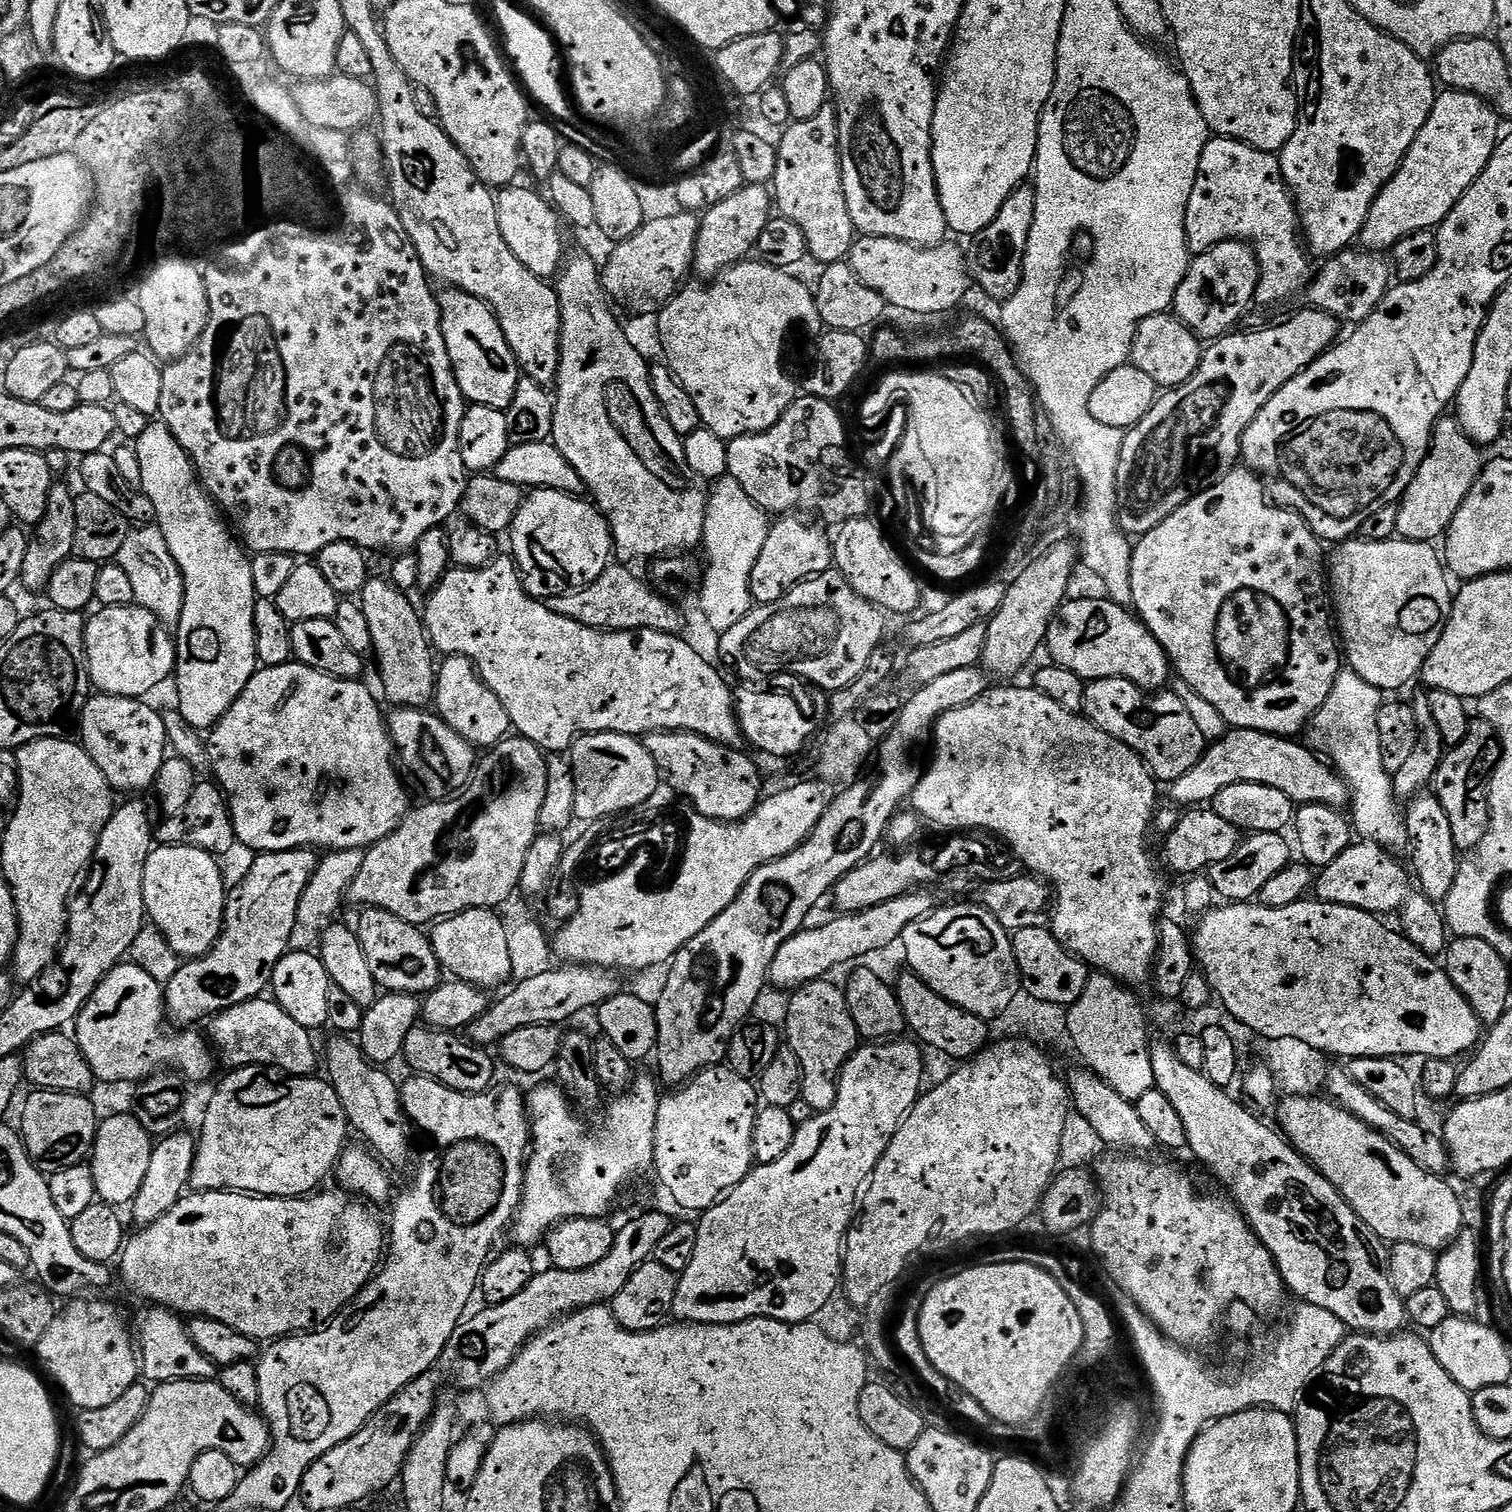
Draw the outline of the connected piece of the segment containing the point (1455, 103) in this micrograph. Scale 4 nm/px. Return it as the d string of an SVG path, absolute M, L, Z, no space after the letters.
M1444 90L1437 95L1434 106L1430 110L1430 118L1422 130L1418 130L1418 138L1410 146L1400 163L1400 169L1390 182L1374 198L1374 206L1370 206L1370 214L1360 231L1358 244L1361 249L1377 253L1387 253L1406 234L1427 232L1439 228L1440 223L1454 210L1454 206L1466 194L1466 190L1476 181L1478 174L1486 170L1486 162L1494 154L1496 145L1502 135L1502 117L1487 100L1475 96L1472 92L1454 92Z

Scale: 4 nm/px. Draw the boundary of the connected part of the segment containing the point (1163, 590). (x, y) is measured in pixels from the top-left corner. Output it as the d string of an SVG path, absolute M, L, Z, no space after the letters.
M1237 466L1226 473L1214 486L1199 492L1190 498L1181 508L1174 510L1166 522L1154 526L1145 536L1135 541L1132 549L1132 569L1130 586L1132 587L1131 607L1135 615L1143 620L1144 625L1154 634L1154 638L1163 646L1171 667L1179 679L1184 680L1218 714L1222 714L1225 725L1246 730L1269 732L1272 735L1295 737L1295 732L1303 733L1313 714L1330 698L1334 682L1342 667L1342 648L1334 631L1334 620L1330 615L1330 592L1326 587L1326 552L1320 537L1312 532L1309 524L1297 512L1277 506L1270 499L1264 481L1255 472Z

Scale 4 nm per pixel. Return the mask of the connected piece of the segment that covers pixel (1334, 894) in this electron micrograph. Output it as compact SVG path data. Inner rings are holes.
M1353 843L1315 877L1315 899L1324 904L1350 904L1354 908L1361 908L1363 912L1373 914L1399 913L1410 894L1410 872L1396 860L1399 859L1393 853L1385 852L1374 843Z

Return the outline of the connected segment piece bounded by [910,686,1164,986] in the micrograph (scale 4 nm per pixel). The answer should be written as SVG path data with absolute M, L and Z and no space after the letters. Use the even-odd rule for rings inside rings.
M996 686L989 687L988 691L983 692L977 700L971 700L966 706L955 708L949 712L943 712L936 720L936 727L934 729L934 740L936 736L936 753L932 756L932 761L929 762L928 768L923 769L920 781L916 787L916 791L912 793L910 800L914 805L914 811L917 816L928 820L932 824L937 824L940 828L952 828L948 830L976 830L972 828L985 828L988 832L993 832L996 836L1001 836L1006 843L1012 847L1012 856L1017 861L1023 864L1029 873L1035 874L1041 880L1047 880L1049 884L1054 886L1054 907L1052 910L1052 922L1050 931L1058 938L1058 942L1062 942L1062 946L1068 951L1073 952L1080 960L1088 965L1089 969L1095 970L1100 974L1107 974L1113 976L1115 980L1119 980L1125 986L1136 986L1132 984L1148 984L1152 978L1152 970L1156 962L1156 951L1160 948L1160 930L1158 921L1161 919L1160 907L1164 904L1164 880L1160 877L1160 872L1156 869L1156 864L1152 861L1152 856L1148 853L1148 832L1150 836L1150 829L1154 824L1154 817L1158 811L1158 803L1156 804L1156 787L1158 781L1152 775L1148 765L1145 764L1141 756L1134 750L1130 750L1130 746L1126 746L1122 742L1118 742L1118 738L1110 738L1110 734L1103 732L1098 726L1094 726L1083 715L1071 712L1070 710L1062 710L1062 706L1058 706L1058 702L1050 702L1050 698L1046 698L1046 694L1036 691L1035 687L1028 686L1028 688L996 688Z

